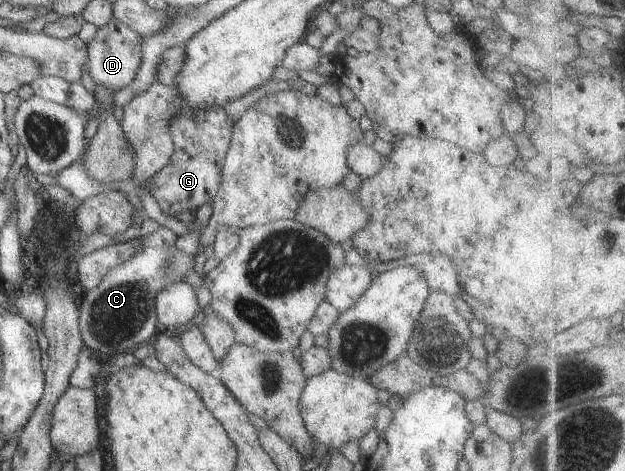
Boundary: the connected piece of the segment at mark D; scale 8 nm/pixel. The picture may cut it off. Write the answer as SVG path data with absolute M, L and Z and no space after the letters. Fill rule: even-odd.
M110 17L104 26L97 27L95 36L87 43L88 74L96 85L114 90L131 82L141 63L141 36L126 24Z

